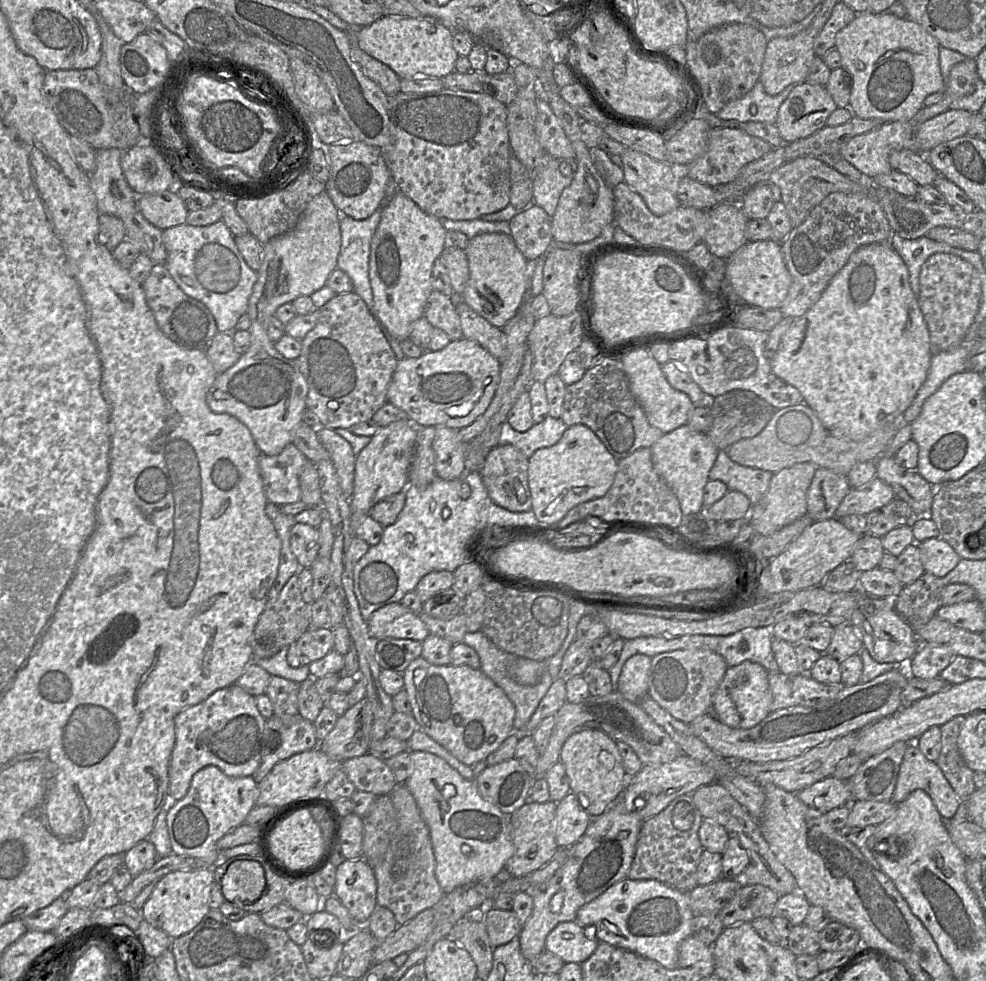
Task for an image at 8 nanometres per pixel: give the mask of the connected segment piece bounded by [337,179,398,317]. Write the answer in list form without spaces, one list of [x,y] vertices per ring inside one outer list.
[[[392,179],[387,186],[386,194],[376,211],[367,219],[355,220],[340,213],[341,248],[338,256],[337,268],[344,271],[352,280],[353,291],[366,303],[368,309],[375,317],[373,293],[369,280],[369,259],[372,237],[379,225],[383,209],[389,204],[398,192],[396,183]]]

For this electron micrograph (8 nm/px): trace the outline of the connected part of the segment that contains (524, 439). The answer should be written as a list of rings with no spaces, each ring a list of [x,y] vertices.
[[[548,415],[539,424],[534,424],[525,432],[518,432],[505,421],[502,424],[498,445],[513,445],[530,458],[540,448],[555,445],[563,436],[568,426],[561,418],[553,418]]]

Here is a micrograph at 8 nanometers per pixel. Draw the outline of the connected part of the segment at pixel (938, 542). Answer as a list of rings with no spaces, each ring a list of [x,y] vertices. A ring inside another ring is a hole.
[[[941,537],[929,538],[917,544],[924,570],[936,577],[943,578],[961,559],[952,546]]]

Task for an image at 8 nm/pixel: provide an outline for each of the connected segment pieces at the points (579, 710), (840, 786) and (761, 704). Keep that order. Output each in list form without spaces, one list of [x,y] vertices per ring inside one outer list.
[[[614,690],[605,696],[590,695],[580,703],[566,702],[558,710],[548,745],[539,757],[535,778],[544,777],[548,769],[559,761],[562,746],[569,736],[587,729],[599,729],[616,742],[627,744],[634,750],[643,765],[660,765],[683,755],[680,747],[653,721],[639,703],[630,702]]]
[[[829,776],[796,793],[807,806],[827,813],[854,800],[848,780]]]
[[[744,661],[727,668],[712,700],[711,712],[721,723],[738,729],[749,729],[758,725],[771,707],[769,672],[760,664]]]

